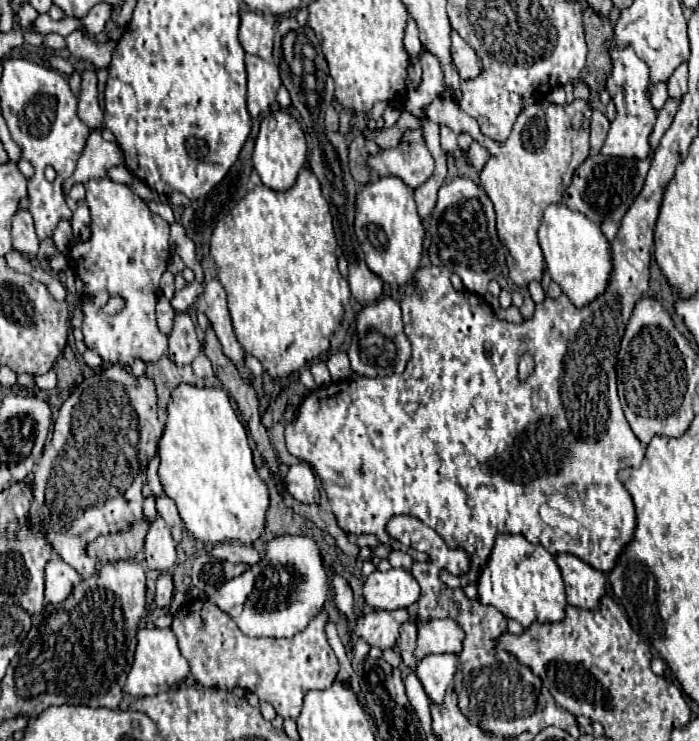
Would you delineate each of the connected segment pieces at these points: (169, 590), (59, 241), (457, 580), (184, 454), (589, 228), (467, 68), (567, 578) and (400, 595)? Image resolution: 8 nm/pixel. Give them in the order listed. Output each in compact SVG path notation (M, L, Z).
M161 574L157 580L155 604L157 604L157 608L169 608L171 600L173 600L173 578L171 578L171 574Z
M61 222L61 224L57 226L55 234L53 234L53 240L55 240L57 250L59 250L59 252L65 252L65 250L69 248L69 244L71 244L71 238L73 238L73 234L71 234L69 222Z
M441 570L441 580L447 584L447 586L451 586L451 588L463 588L463 586L468 585L469 574L465 574L465 576L451 576L451 574L443 574L443 570Z
M179 384L167 404L167 422L157 454L161 458L161 486L177 504L185 528L195 540L207 546L219 542L253 544L263 534L269 492L255 470L247 432L225 390Z
M563 202L551 204L539 226L539 244L549 276L561 286L575 306L587 306L605 292L611 276L611 250L601 228L587 216L569 210Z
M455 30L451 32L451 58L457 74L463 80L475 78L481 72L481 60L477 58L475 50Z
M557 554L555 562L561 570L567 602L585 610L599 608L599 600L605 594L607 576L573 554Z
M375 570L365 582L363 596L365 602L375 610L399 610L415 604L421 596L421 588L407 570Z

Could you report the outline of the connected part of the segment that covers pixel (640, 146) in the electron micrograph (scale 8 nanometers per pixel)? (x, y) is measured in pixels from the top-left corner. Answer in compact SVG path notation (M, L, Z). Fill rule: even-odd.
M613 46L611 58L613 58L613 68L611 68L611 76L607 78L607 90L611 94L611 100L615 102L617 116L611 122L611 128L607 132L601 152L605 156L647 158L647 154L651 150L647 138L649 138L655 118L657 118L657 110L653 110L653 106L649 102L649 68L641 58L637 58L633 48L617 50Z

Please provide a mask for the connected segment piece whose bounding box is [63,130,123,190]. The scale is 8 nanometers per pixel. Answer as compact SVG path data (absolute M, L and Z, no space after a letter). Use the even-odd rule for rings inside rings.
M93 130L75 172L64 182L63 188L70 190L77 183L107 178L107 170L117 164L123 164L121 148L115 142L103 140L99 130Z

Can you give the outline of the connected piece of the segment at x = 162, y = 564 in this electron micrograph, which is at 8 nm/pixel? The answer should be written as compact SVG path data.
M155 518L149 526L145 538L145 560L151 570L167 572L175 566L175 542L171 538L171 530L161 518Z

